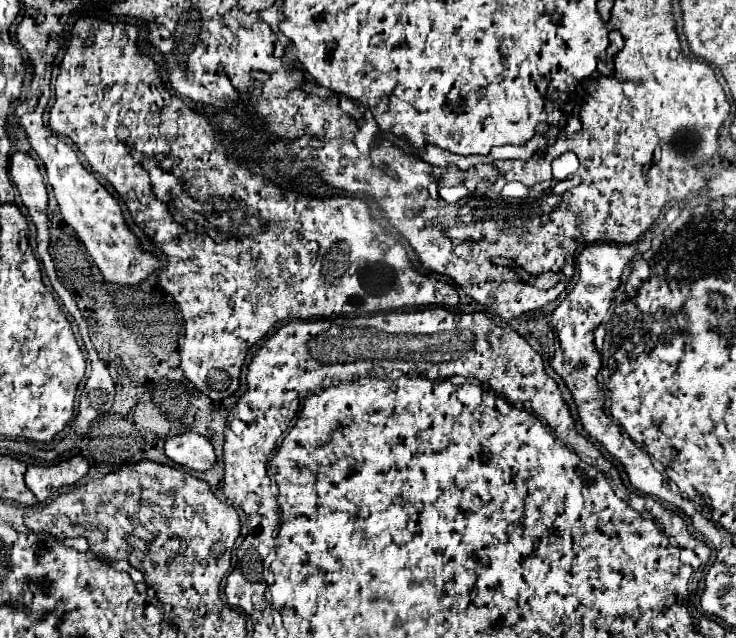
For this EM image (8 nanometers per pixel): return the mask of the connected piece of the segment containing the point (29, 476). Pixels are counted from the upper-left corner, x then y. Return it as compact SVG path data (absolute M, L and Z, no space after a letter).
M80 454L54 464L54 466L38 466L30 464L26 470L26 486L34 492L34 496L44 502L50 494L58 492L62 486L70 486L78 482L88 472L88 460Z

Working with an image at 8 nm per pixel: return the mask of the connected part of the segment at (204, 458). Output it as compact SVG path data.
M194 432L168 438L164 444L164 452L172 462L186 466L190 470L200 470L200 472L212 468L216 462L214 448L208 442L208 438Z

